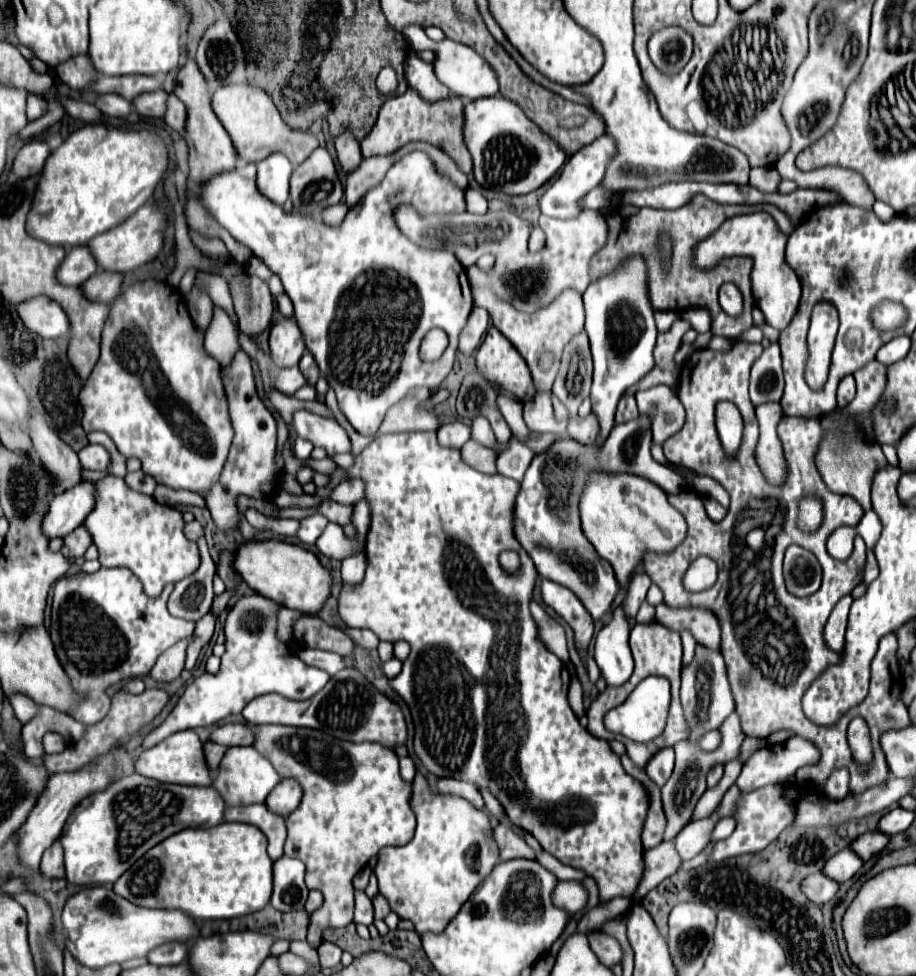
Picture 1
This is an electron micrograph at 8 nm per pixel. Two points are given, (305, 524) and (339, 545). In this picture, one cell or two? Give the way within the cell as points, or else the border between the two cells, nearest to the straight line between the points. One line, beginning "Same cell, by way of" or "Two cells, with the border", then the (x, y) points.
Two cells, with the border (315, 545), (316, 541), (319, 539), (319, 536), (321, 536), (321, 534), (325, 531), (328, 522)

